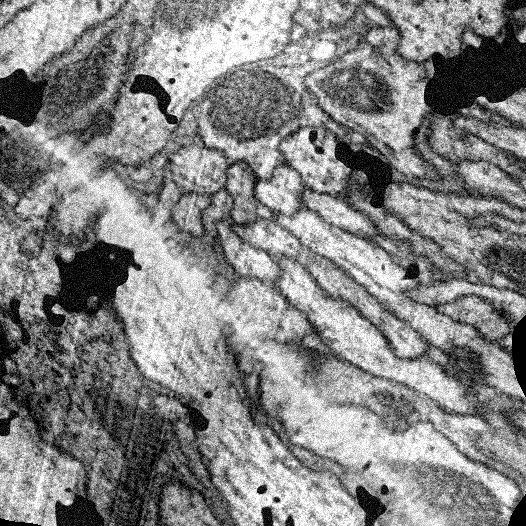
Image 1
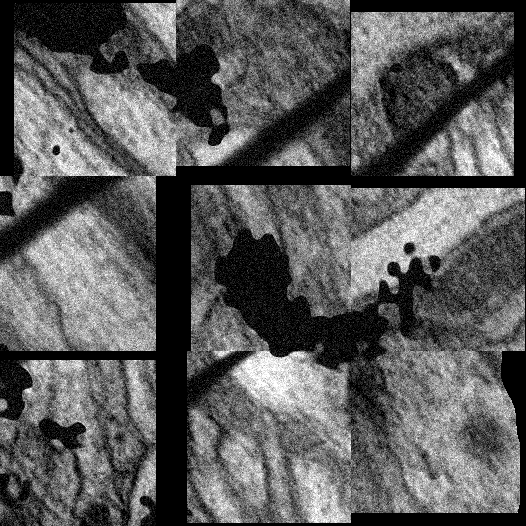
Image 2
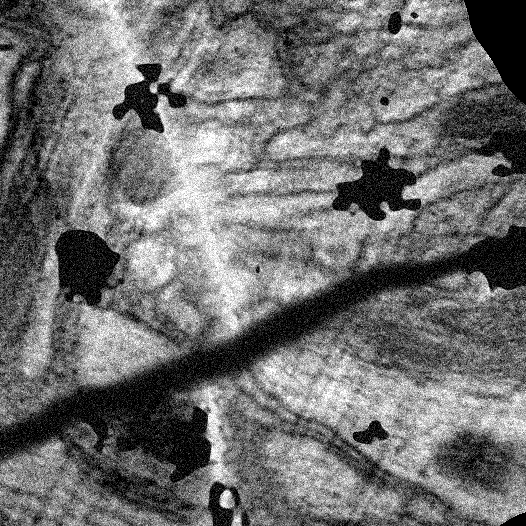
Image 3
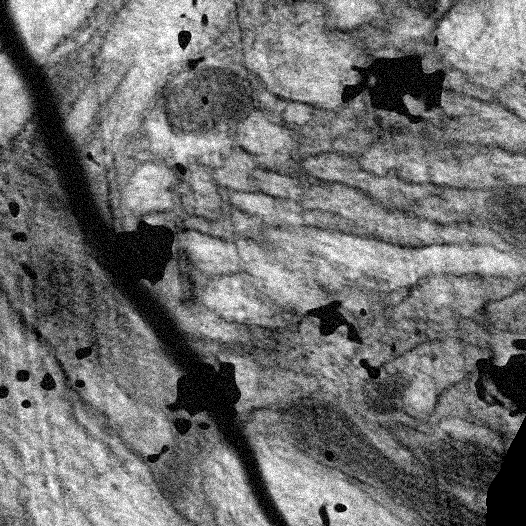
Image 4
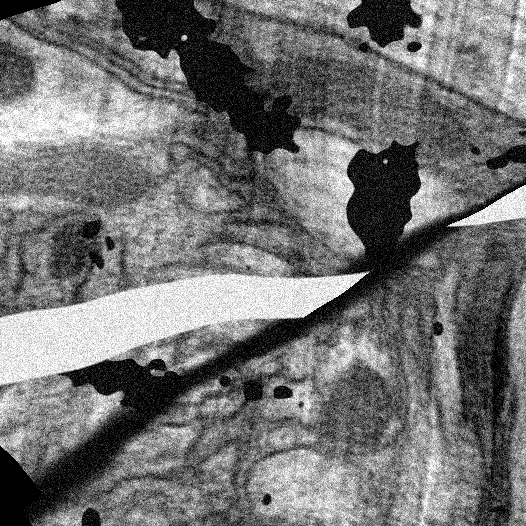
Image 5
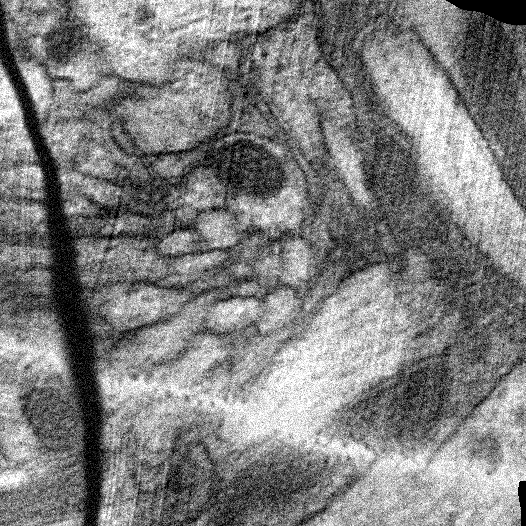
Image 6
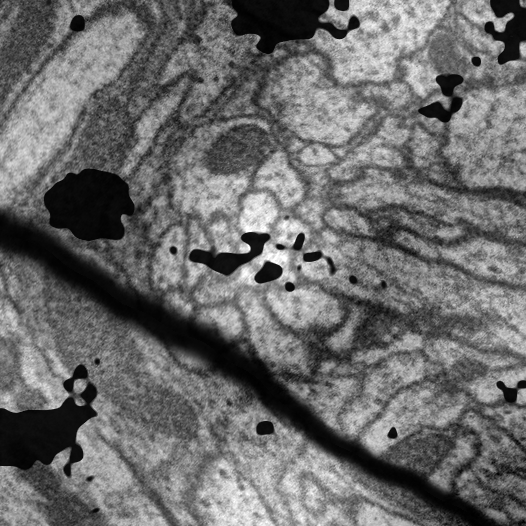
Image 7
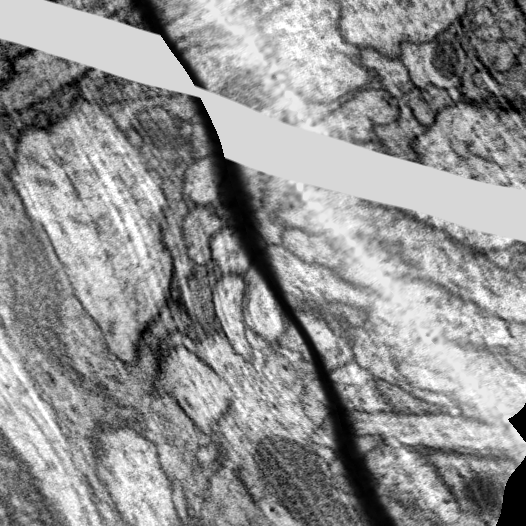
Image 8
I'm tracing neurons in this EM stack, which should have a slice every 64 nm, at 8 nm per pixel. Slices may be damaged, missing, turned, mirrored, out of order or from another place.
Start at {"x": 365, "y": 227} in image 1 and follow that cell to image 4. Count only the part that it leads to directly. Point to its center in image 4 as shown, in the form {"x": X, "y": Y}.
{"x": 277, "y": 184}

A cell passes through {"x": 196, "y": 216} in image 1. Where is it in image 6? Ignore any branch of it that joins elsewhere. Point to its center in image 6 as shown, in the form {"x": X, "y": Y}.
{"x": 281, "y": 306}

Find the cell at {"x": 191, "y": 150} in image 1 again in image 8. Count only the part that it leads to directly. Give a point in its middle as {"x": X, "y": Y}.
{"x": 206, "y": 175}

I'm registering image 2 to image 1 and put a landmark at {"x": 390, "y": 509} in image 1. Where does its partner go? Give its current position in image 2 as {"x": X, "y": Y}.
{"x": 376, "y": 460}

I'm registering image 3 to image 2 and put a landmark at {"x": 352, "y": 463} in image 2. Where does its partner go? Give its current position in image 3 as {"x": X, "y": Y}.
{"x": 467, "y": 325}

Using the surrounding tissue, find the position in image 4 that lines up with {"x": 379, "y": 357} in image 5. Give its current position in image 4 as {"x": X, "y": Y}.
{"x": 152, "y": 127}

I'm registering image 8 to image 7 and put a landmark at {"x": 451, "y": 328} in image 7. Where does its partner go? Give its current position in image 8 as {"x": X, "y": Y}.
{"x": 396, "y": 370}

